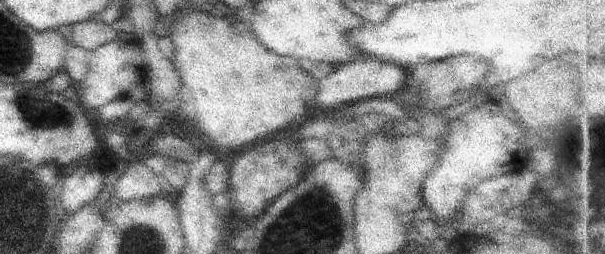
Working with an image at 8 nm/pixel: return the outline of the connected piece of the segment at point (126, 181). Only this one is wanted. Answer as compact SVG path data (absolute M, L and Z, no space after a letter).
M138 161L128 164L119 176L117 184L110 191L121 201L153 199L164 195L157 175Z

